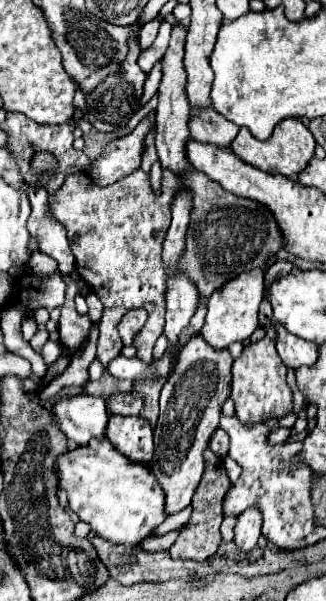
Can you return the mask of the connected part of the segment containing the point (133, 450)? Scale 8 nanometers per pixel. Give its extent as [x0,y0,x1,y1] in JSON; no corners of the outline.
[107,417,153,463]

